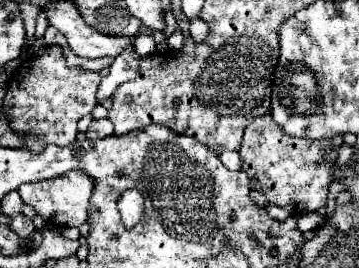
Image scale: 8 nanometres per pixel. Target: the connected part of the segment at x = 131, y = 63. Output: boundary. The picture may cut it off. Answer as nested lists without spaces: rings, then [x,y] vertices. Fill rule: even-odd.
[[[134,41],[128,49],[126,55],[118,55],[118,59],[114,59],[112,67],[110,67],[110,73],[102,79],[100,83],[100,89],[98,89],[98,103],[106,101],[118,85],[122,85],[124,81],[130,81],[134,75],[138,75],[138,61],[142,57],[136,53],[134,49]]]

